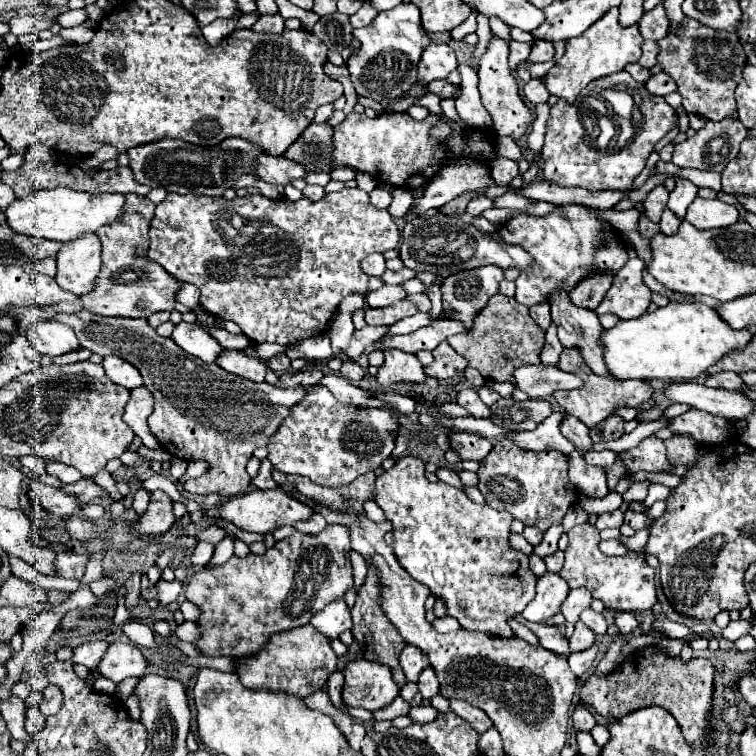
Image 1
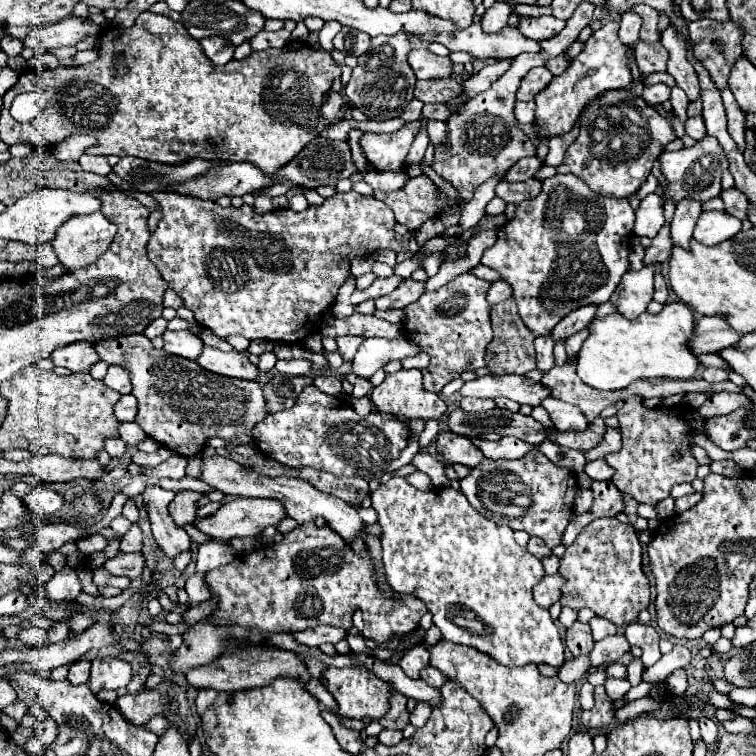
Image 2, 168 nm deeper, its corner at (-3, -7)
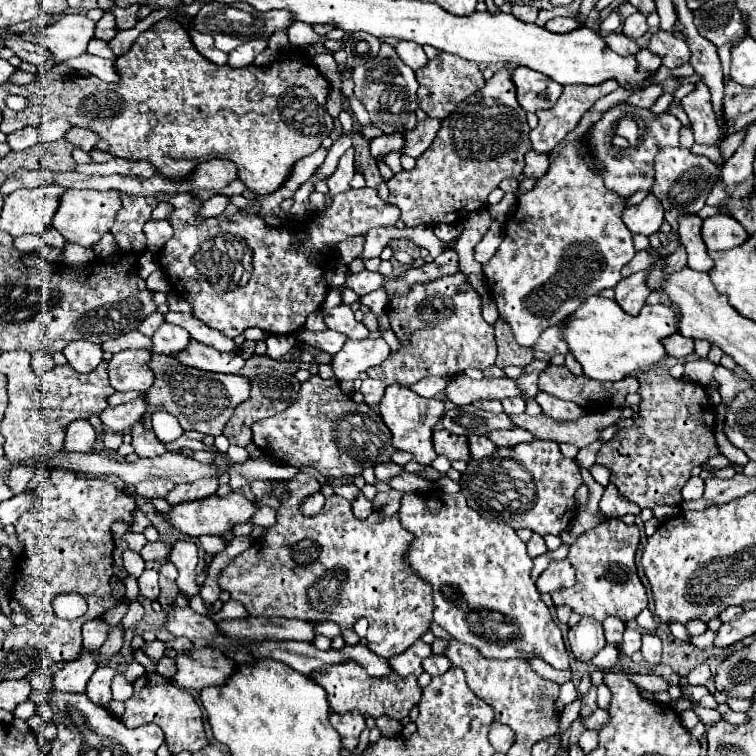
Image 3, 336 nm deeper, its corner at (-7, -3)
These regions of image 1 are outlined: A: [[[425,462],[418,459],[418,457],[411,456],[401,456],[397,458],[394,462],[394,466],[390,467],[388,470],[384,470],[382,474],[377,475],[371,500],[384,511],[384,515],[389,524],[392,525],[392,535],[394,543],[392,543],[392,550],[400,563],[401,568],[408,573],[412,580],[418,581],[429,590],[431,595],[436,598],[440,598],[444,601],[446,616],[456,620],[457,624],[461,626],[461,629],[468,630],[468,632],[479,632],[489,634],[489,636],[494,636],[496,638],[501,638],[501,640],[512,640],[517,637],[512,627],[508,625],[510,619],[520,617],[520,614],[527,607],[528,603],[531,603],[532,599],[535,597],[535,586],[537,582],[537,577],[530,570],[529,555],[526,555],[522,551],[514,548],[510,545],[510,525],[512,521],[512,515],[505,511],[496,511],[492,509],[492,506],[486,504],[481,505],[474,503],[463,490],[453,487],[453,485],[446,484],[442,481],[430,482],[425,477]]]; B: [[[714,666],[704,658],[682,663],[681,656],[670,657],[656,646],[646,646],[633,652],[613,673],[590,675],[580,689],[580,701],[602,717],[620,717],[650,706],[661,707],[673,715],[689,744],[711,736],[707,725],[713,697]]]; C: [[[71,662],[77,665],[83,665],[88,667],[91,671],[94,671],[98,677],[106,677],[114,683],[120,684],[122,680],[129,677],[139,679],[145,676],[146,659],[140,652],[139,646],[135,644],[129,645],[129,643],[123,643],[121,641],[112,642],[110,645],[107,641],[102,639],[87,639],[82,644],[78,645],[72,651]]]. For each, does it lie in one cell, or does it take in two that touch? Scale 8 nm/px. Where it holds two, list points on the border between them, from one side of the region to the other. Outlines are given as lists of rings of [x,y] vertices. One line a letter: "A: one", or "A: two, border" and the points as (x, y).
A: one
B: one
C: two, border (109, 645), (96, 663), (94, 670)

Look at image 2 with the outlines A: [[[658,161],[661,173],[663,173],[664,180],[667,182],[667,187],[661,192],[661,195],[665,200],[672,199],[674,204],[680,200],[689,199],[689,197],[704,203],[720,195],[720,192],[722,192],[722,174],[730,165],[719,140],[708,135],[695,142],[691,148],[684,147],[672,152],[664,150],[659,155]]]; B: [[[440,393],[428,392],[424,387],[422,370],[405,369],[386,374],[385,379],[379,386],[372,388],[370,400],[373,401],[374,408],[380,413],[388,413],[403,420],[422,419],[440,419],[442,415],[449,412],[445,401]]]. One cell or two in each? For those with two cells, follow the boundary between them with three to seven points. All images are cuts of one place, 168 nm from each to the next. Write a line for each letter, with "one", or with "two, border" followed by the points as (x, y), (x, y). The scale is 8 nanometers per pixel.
A: one
B: one

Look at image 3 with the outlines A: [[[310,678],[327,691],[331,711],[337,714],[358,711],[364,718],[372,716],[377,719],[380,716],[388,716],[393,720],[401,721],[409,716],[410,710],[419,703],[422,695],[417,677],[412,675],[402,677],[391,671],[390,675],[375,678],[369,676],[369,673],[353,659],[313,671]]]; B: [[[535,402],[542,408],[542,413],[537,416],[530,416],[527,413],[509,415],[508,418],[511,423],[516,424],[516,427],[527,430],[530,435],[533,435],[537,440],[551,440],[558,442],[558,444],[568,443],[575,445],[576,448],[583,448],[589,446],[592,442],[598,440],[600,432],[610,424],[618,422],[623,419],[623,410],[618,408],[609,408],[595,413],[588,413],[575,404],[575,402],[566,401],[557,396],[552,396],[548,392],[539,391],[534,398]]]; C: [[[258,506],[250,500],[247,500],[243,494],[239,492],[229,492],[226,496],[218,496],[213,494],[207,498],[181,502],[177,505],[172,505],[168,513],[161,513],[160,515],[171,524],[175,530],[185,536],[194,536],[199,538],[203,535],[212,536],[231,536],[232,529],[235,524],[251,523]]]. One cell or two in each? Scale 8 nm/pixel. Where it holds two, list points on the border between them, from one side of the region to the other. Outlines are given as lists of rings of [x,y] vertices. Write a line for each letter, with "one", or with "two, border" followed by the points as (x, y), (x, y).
A: one
B: two, border (587, 412), (576, 419), (564, 420), (541, 413)
C: one

